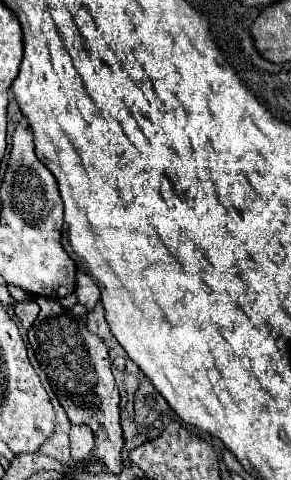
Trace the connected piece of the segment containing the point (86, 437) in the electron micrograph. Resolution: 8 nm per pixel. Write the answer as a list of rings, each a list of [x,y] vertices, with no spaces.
[[[72,424],[72,428],[70,428],[70,450],[72,450],[72,458],[76,462],[90,458],[92,450],[94,450],[94,436],[92,436],[90,426]]]

